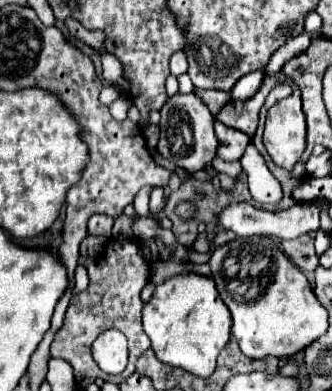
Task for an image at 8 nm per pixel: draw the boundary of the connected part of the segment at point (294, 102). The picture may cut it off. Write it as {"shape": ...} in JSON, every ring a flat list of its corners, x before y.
{"shape":[[293,85,293,93,277,101,265,121,263,143,271,159,283,167,293,169,306,148,306,119,302,111,301,92]]}

